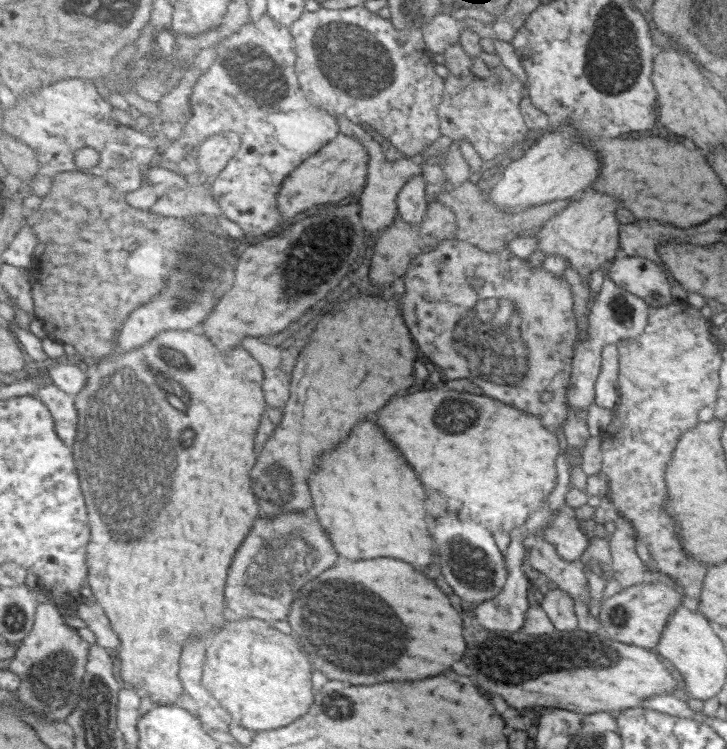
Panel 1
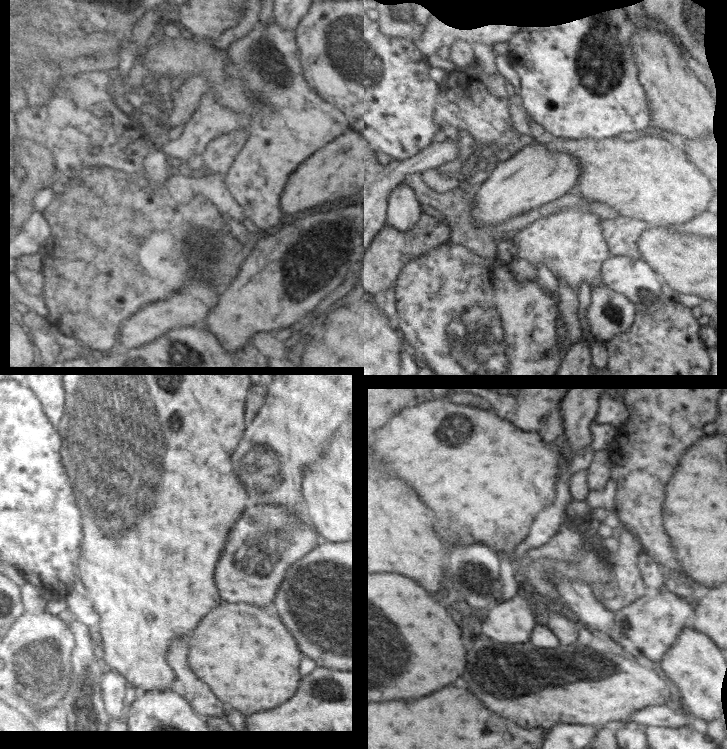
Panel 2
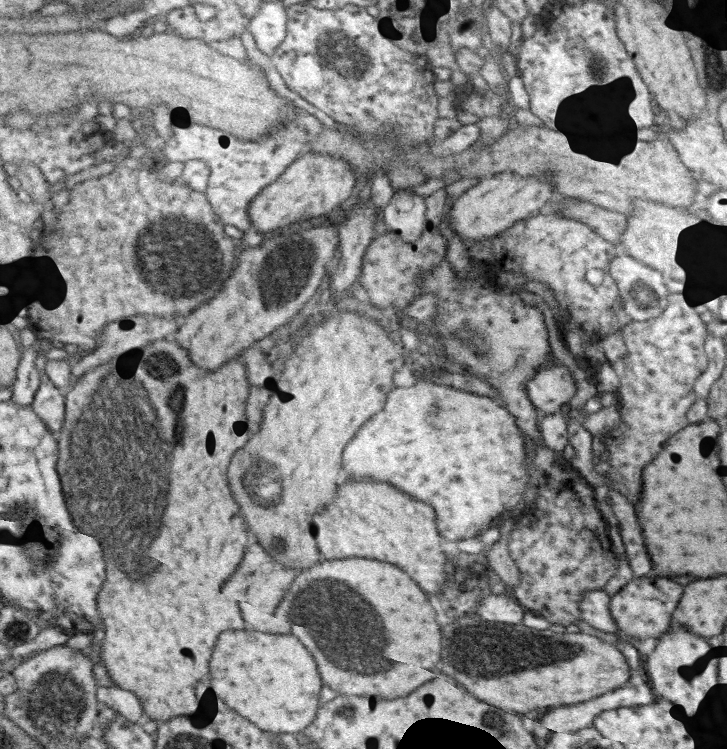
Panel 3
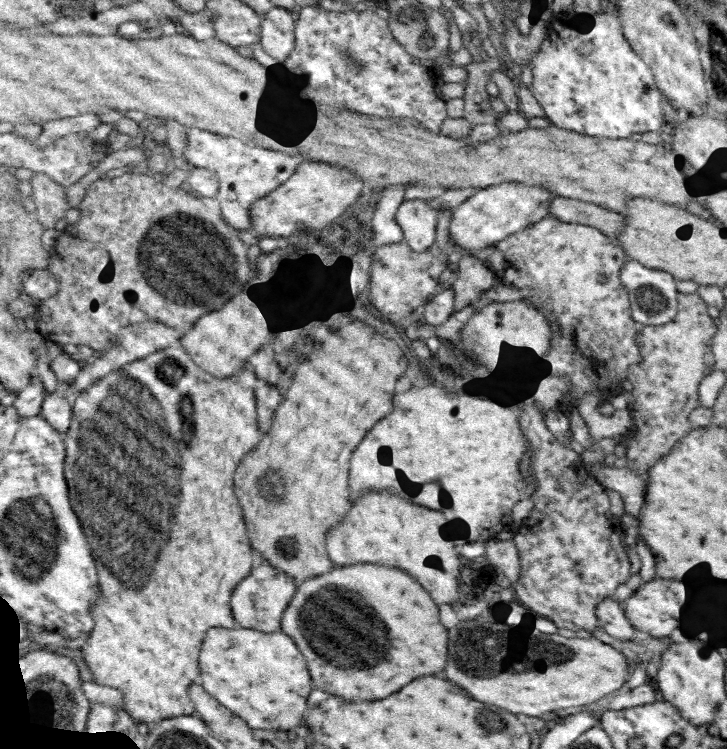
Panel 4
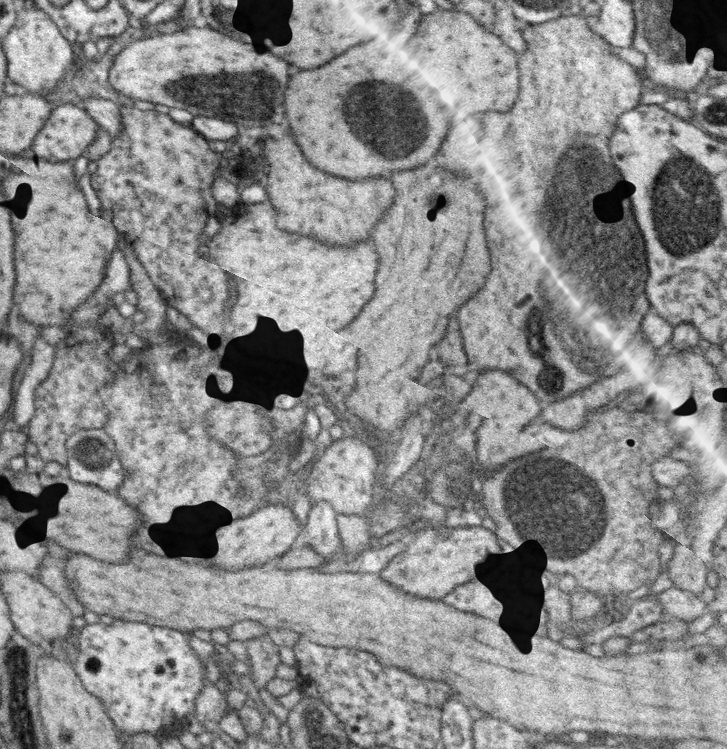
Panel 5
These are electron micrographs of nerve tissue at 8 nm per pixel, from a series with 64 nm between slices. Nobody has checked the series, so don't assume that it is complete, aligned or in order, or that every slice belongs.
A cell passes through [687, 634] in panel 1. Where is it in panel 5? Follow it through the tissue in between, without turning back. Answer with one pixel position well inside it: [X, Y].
[38, 53]

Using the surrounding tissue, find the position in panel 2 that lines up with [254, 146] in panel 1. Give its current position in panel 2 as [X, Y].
[263, 138]

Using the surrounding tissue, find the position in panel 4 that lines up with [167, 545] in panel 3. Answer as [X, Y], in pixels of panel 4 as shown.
[176, 548]

